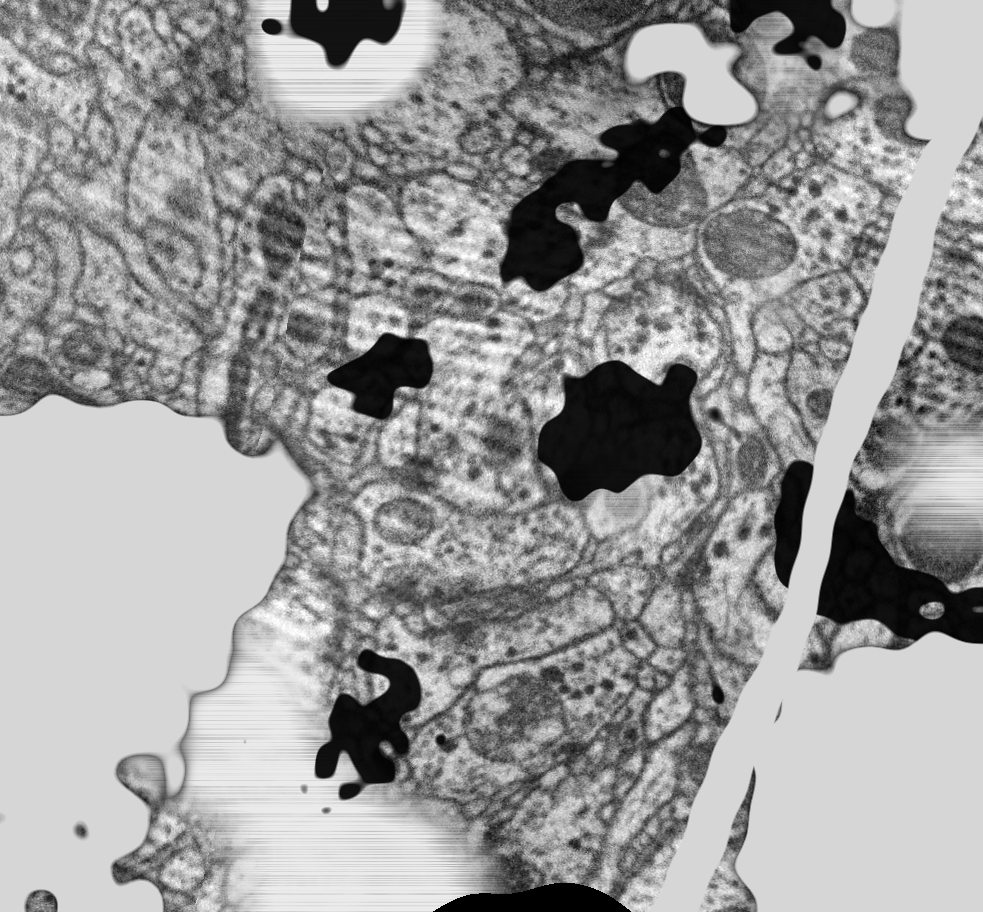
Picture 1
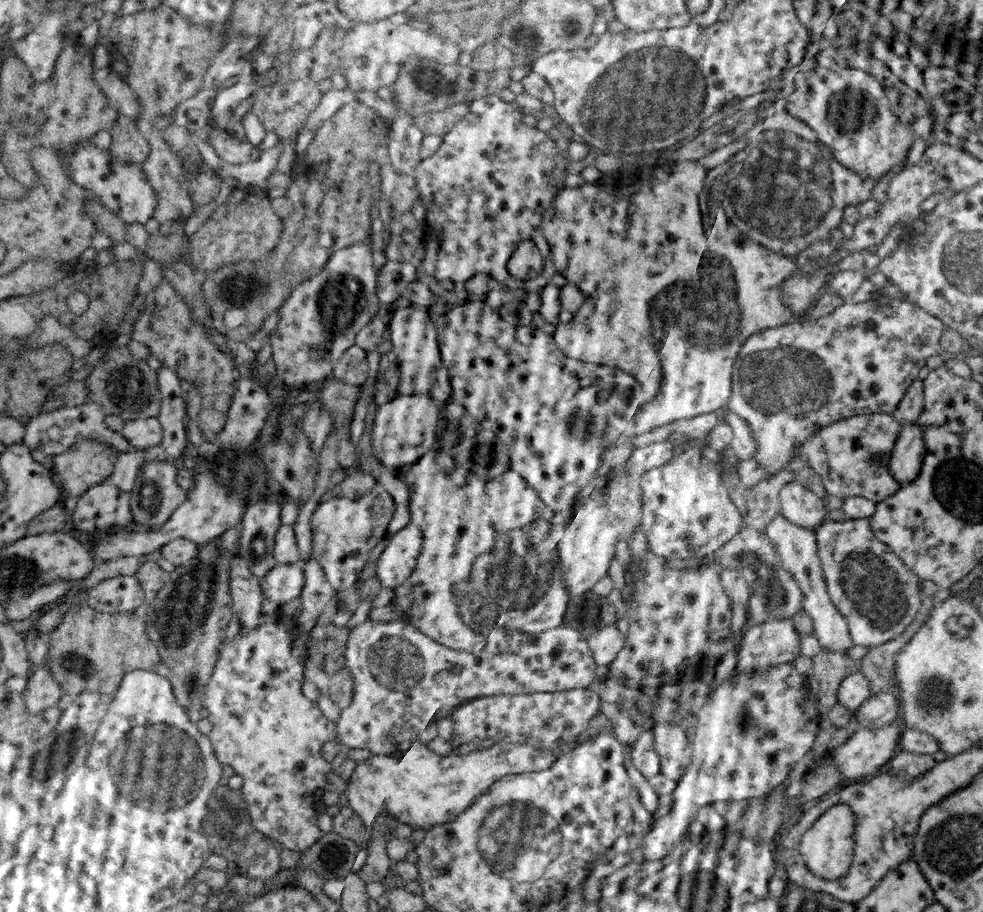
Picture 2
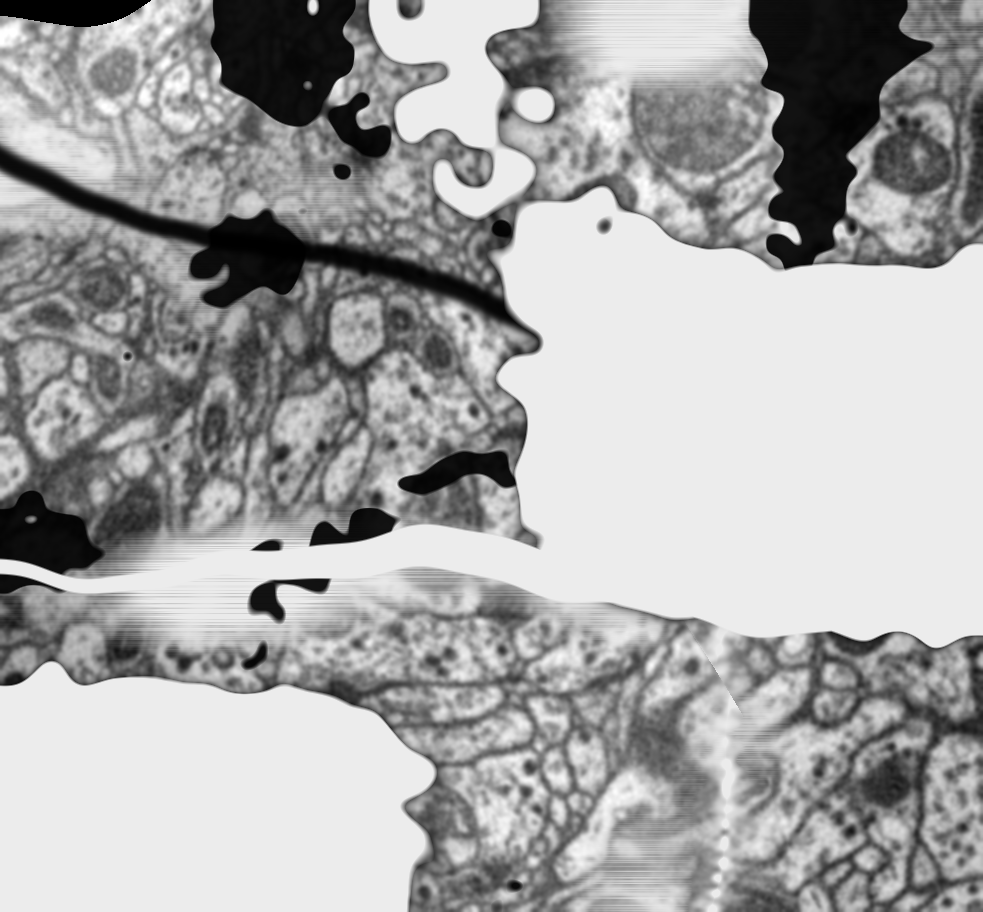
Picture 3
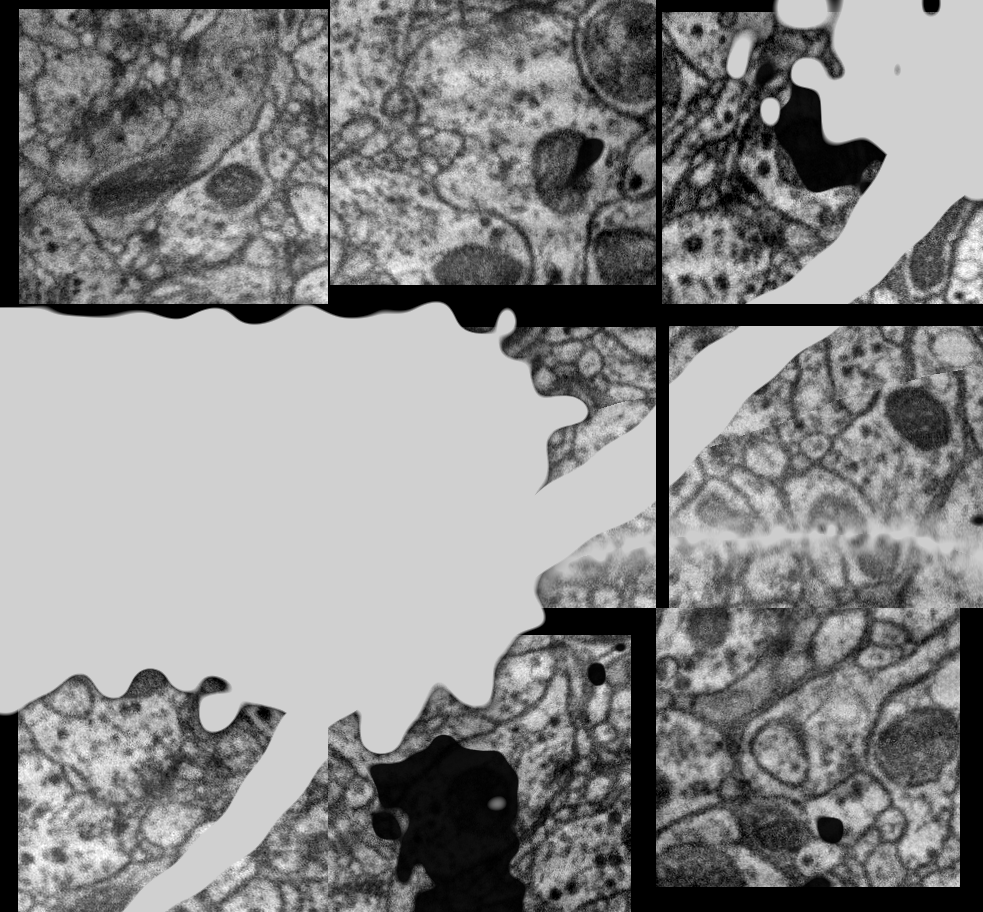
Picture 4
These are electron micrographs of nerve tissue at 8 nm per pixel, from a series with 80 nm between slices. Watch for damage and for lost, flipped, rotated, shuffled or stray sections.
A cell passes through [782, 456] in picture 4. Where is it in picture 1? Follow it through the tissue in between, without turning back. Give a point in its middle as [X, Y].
[774, 337]

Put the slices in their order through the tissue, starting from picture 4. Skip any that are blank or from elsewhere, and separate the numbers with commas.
4, 2, 3, 1

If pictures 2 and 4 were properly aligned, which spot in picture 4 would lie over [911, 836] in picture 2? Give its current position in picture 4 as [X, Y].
[871, 738]

